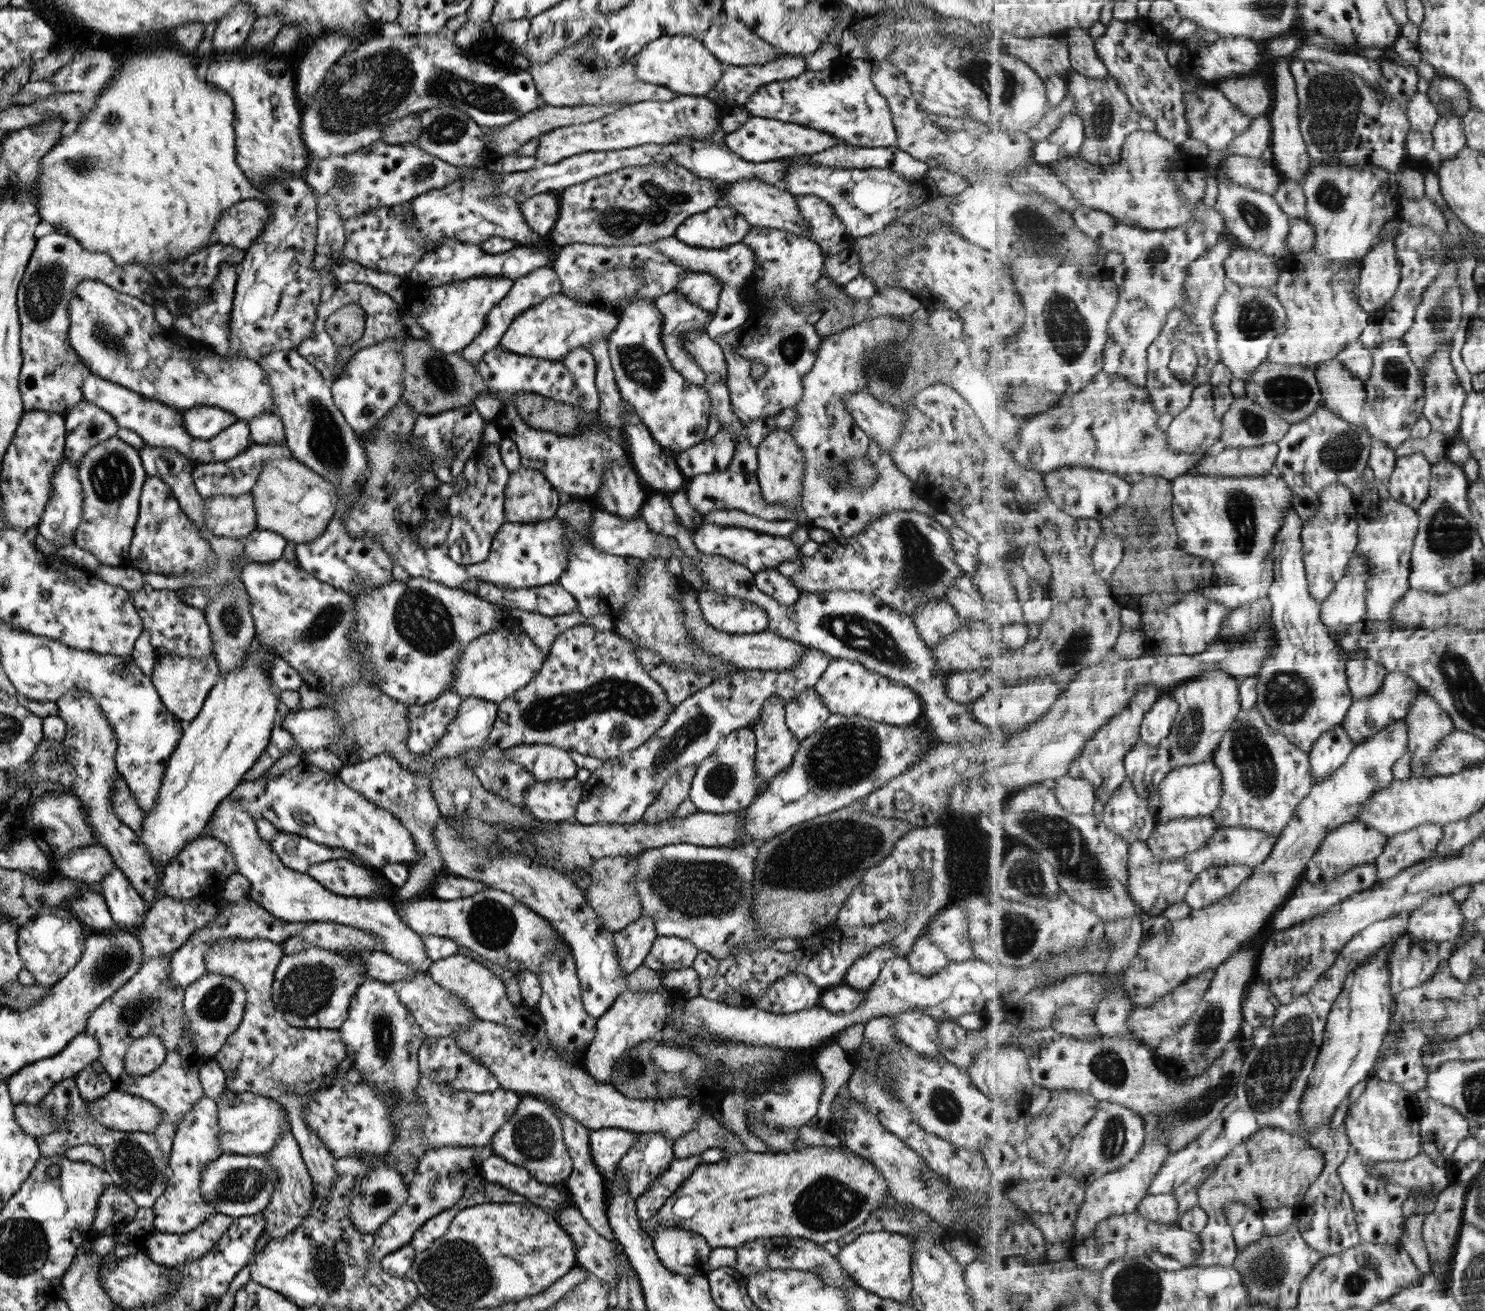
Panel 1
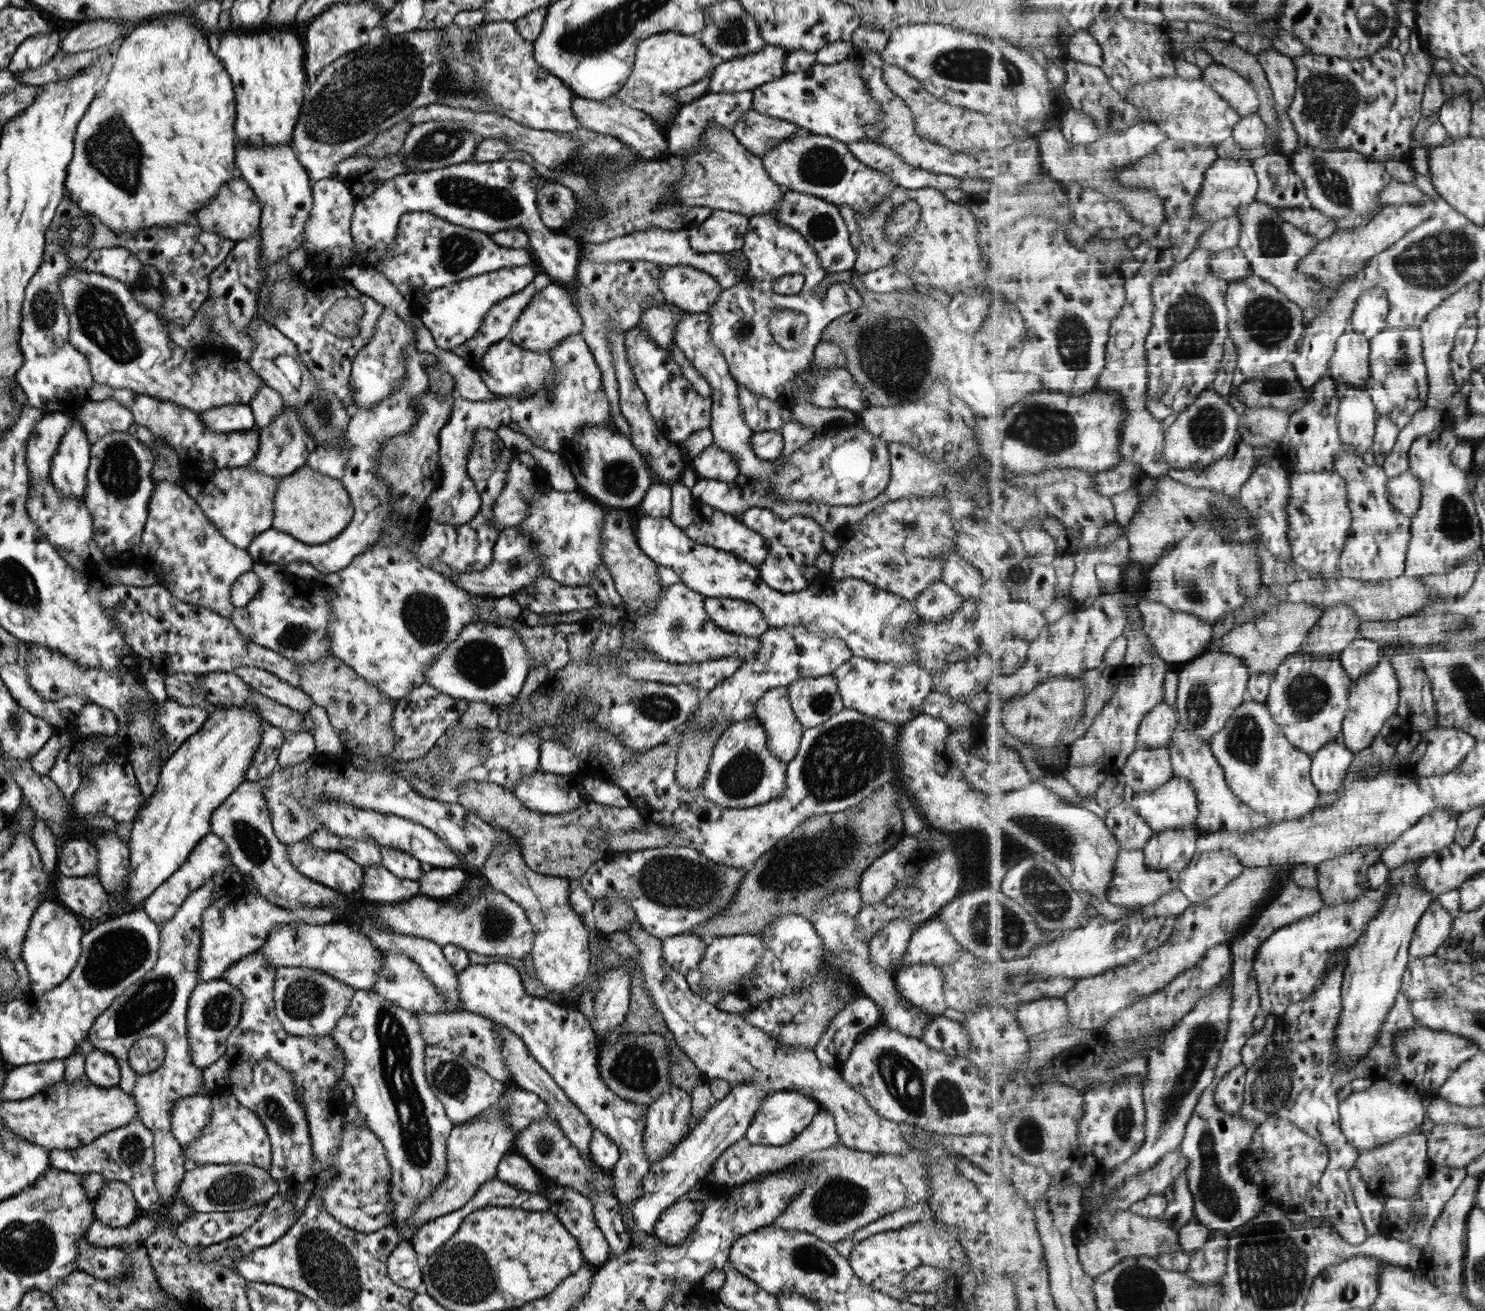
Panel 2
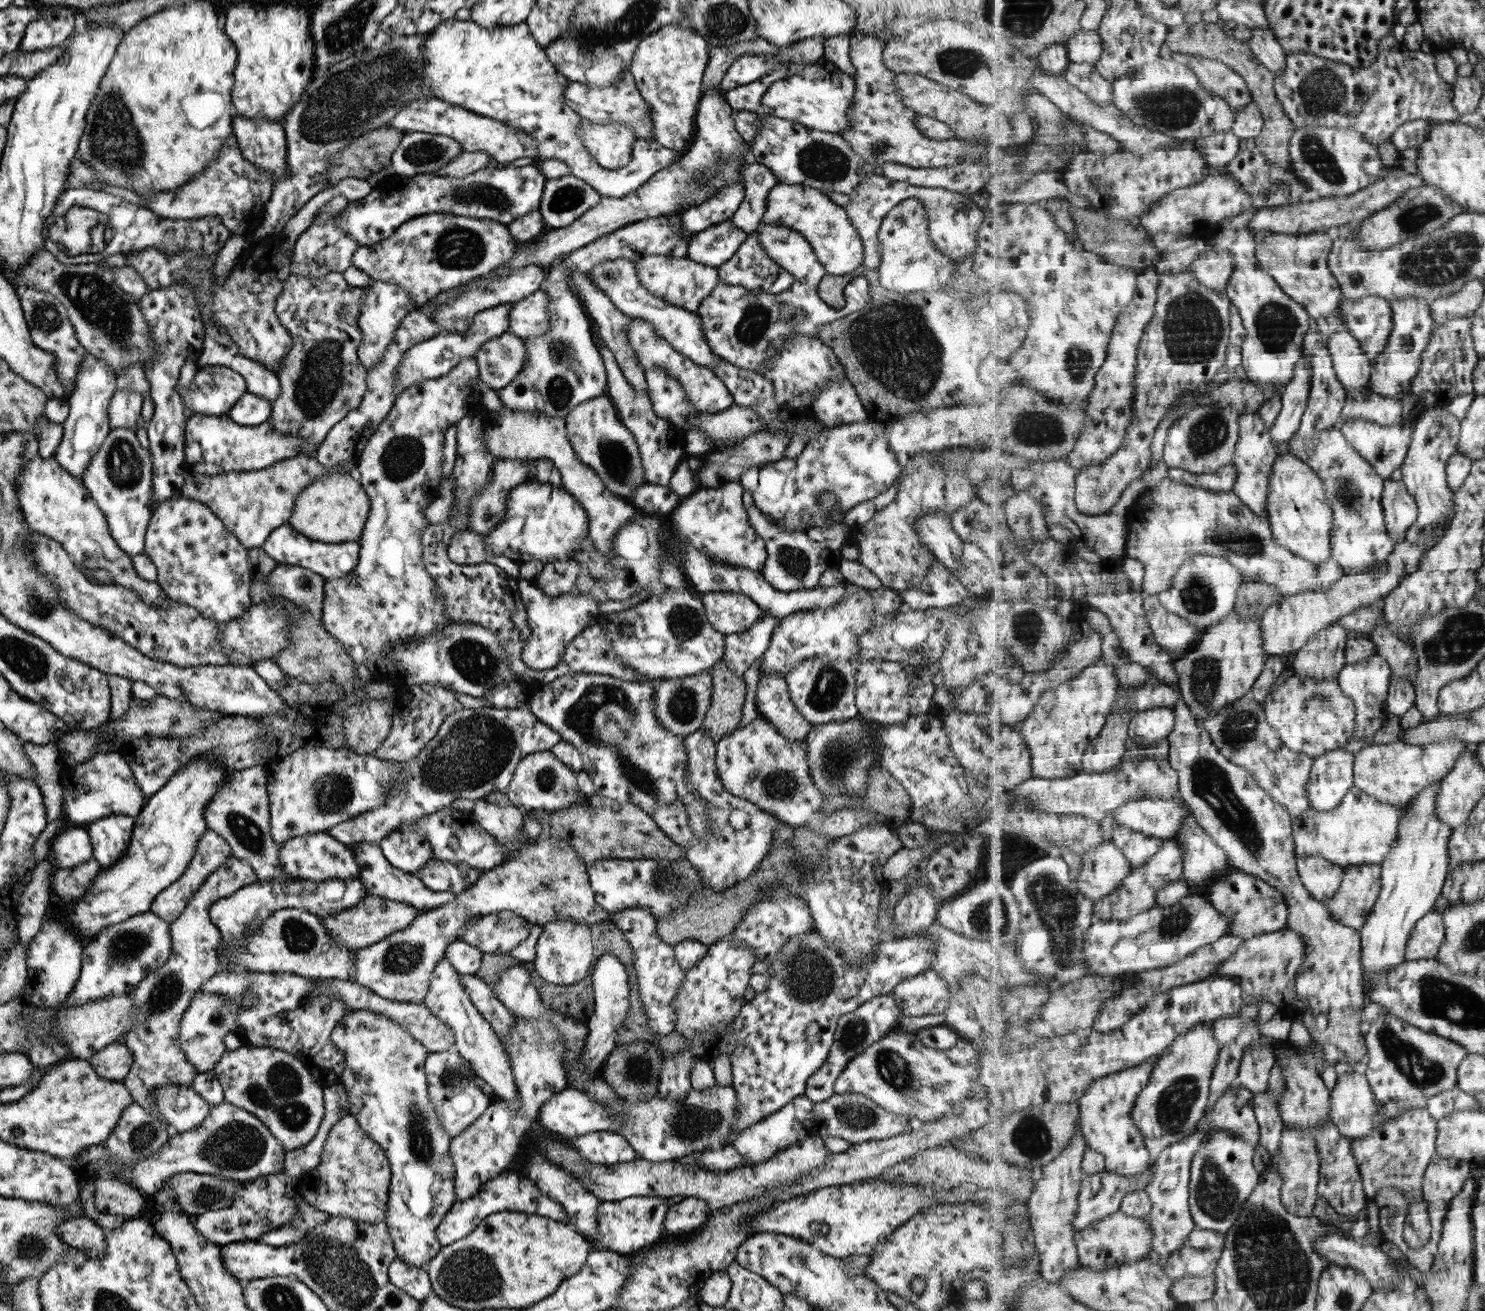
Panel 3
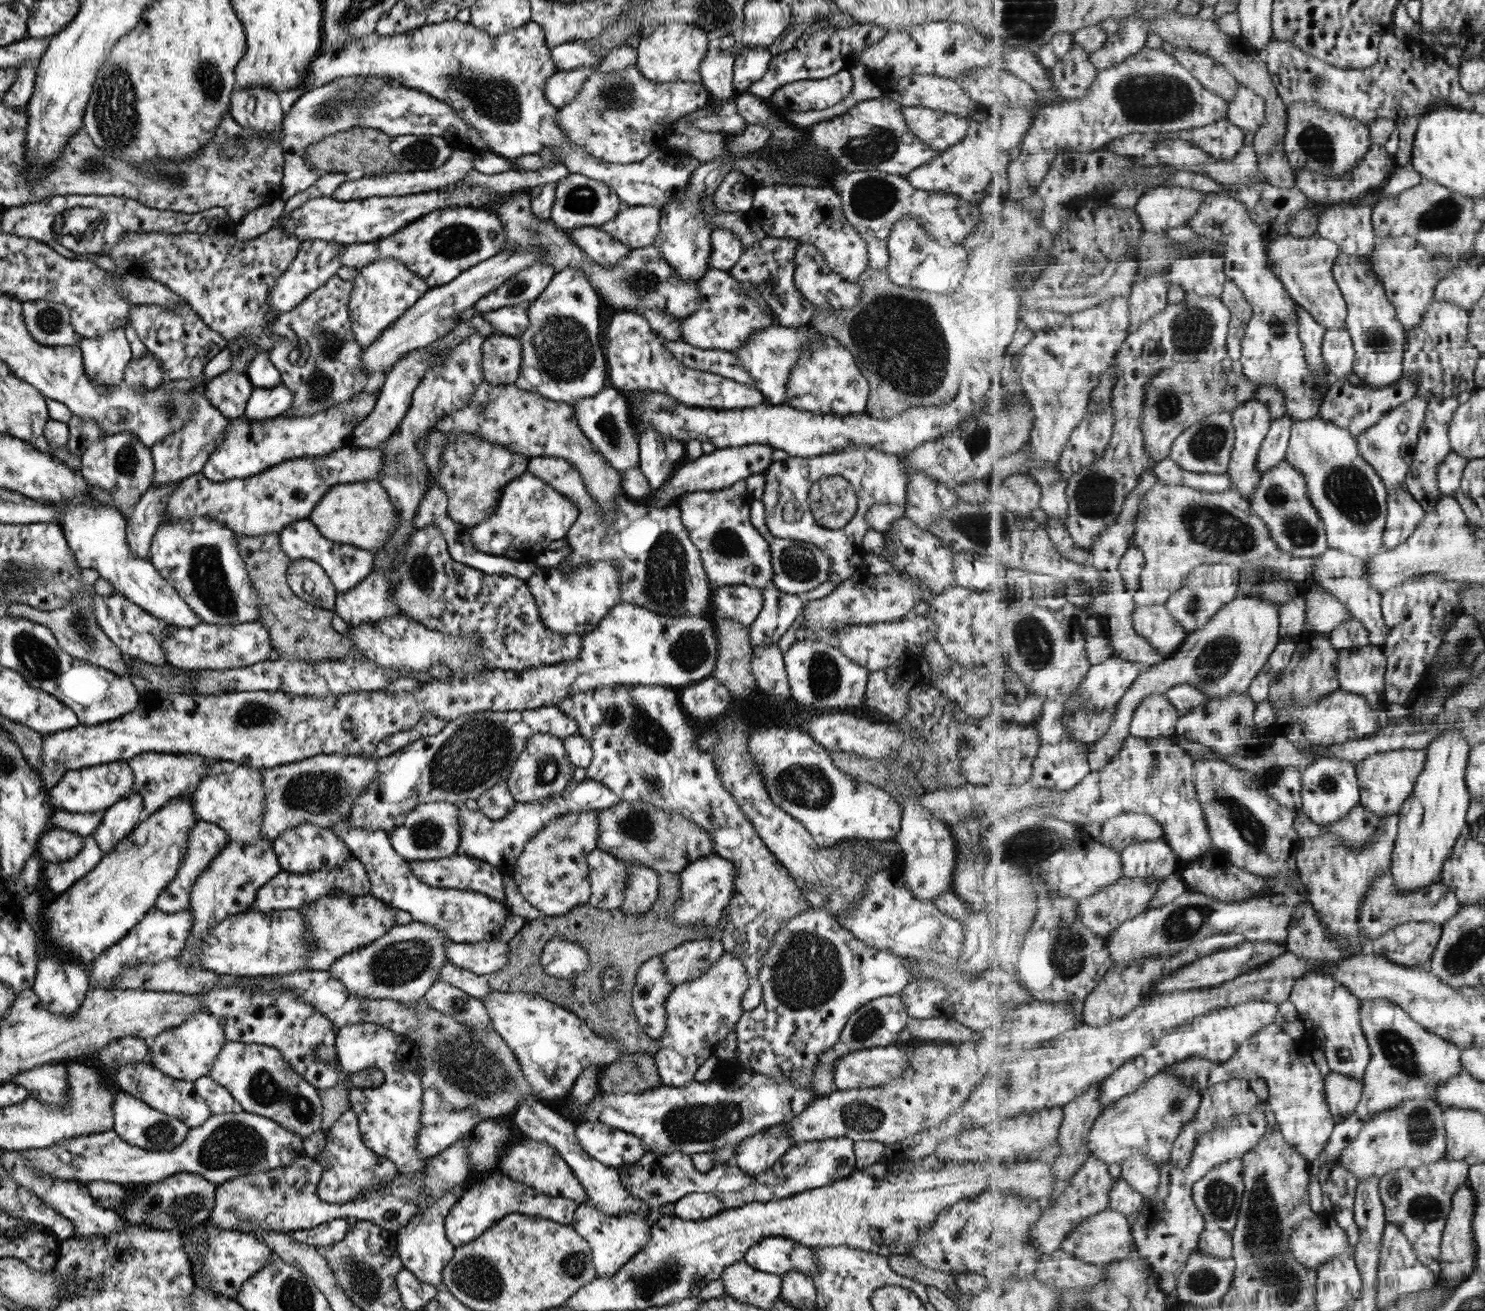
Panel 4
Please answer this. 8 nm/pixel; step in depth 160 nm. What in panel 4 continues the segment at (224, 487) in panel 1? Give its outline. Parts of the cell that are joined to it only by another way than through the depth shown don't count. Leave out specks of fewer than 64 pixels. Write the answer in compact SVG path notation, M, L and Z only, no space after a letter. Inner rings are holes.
M335 274L323 286L306 294L299 304L275 317L275 323L271 327L275 345L266 353L271 365L279 372L280 384L293 393L293 402L288 410L292 410L297 418L337 407L365 388L367 376L363 372L363 364L359 362L362 349L355 342L349 324L348 302L351 289L352 281L344 281Z

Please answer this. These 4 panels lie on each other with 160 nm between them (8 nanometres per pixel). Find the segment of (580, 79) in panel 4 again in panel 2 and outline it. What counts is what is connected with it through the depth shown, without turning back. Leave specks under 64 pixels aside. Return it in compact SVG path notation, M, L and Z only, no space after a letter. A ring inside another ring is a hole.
M573 94L570 108L583 129L608 135L627 143L643 160L653 160L664 156L666 142L663 130L646 112L627 106L624 102L614 98L614 95L603 99L589 99Z

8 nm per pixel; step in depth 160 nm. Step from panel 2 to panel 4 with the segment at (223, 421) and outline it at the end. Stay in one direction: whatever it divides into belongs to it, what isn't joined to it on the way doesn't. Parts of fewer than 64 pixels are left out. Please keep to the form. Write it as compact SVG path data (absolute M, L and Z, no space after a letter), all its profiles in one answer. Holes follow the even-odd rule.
M279 384L273 388L254 388L244 409L247 420L273 418L286 412L293 402L293 393Z

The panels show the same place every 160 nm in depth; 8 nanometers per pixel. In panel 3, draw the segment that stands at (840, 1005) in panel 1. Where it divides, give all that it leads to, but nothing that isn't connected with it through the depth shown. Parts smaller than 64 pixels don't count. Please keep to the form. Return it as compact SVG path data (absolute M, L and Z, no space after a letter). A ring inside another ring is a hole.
M877 995L860 1004L853 1012L842 1014L834 1028L834 1039L829 1047L824 1063L815 1071L805 1083L804 1096L814 1104L830 1098L834 1091L832 1086L843 1067L872 1042L878 1041L886 1032L899 1030L899 1021L902 1018L899 1008L891 995Z

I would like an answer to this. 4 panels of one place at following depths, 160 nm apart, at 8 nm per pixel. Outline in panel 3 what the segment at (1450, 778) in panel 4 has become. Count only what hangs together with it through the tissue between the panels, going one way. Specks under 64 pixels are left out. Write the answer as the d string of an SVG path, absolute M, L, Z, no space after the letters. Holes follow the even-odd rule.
M1442 780L1440 782L1434 782L1431 786L1424 788L1417 796L1415 796L1409 807L1407 808L1407 813L1403 817L1402 822L1399 823L1398 838L1395 839L1393 848L1391 848L1391 853L1386 857L1386 861L1382 862L1381 866L1383 868L1383 878L1382 878L1382 893L1378 896L1378 901L1374 906L1373 912L1369 916L1369 920L1366 925L1359 930L1363 937L1363 966L1364 966L1364 991L1365 991L1365 978L1372 978L1376 980L1382 972L1388 972L1392 968L1403 964L1406 961L1406 949L1407 942L1411 939L1411 933L1414 932L1414 928L1423 917L1426 917L1431 911L1435 910L1436 902L1441 896L1444 890L1444 885L1446 884L1447 878L1449 876L1450 869L1450 859L1451 859L1451 836L1453 836L1454 830L1451 826L1443 823L1443 820L1439 819L1439 807L1437 807L1437 797L1438 788L1442 785Z

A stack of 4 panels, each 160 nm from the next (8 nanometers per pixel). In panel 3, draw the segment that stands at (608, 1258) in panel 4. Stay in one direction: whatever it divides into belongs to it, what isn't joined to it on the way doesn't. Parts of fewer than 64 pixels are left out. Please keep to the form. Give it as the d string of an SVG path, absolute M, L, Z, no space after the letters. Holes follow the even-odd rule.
M634 1196L618 1201L601 1201L596 1212L596 1236L589 1241L590 1250L629 1255L654 1244L663 1233L662 1224L668 1209L667 1199L667 1197Z

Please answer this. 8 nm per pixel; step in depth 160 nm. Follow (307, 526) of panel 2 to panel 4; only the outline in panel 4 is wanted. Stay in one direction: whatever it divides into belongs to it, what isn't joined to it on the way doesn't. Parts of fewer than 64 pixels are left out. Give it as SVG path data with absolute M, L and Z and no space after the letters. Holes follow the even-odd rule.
M360 480L330 486L310 510L308 519L323 538L373 552L385 544L396 527L396 514L386 490L376 480Z

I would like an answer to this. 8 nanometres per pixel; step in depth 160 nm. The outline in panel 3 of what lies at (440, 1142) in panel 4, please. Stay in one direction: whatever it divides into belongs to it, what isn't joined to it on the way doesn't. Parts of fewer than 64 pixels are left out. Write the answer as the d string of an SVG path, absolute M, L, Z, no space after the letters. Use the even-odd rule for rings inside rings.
M454 1049L441 1052L428 1053L424 1060L424 1073L426 1076L427 1094L430 1098L430 1103L433 1105L434 1111L437 1113L437 1118L440 1122L440 1127L453 1138L457 1136L468 1124L471 1124L492 1102L490 1094L481 1090L477 1086L477 1082L470 1077L469 1064L464 1058L458 1055Z

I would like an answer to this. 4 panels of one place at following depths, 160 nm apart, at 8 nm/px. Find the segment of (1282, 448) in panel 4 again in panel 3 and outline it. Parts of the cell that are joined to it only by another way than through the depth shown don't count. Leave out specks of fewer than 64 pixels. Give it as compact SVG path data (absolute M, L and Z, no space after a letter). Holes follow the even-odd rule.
M1303 357L1295 370L1295 379L1283 390L1283 410L1270 428L1274 445L1276 442L1291 441L1300 429L1303 415L1310 405L1311 364Z

